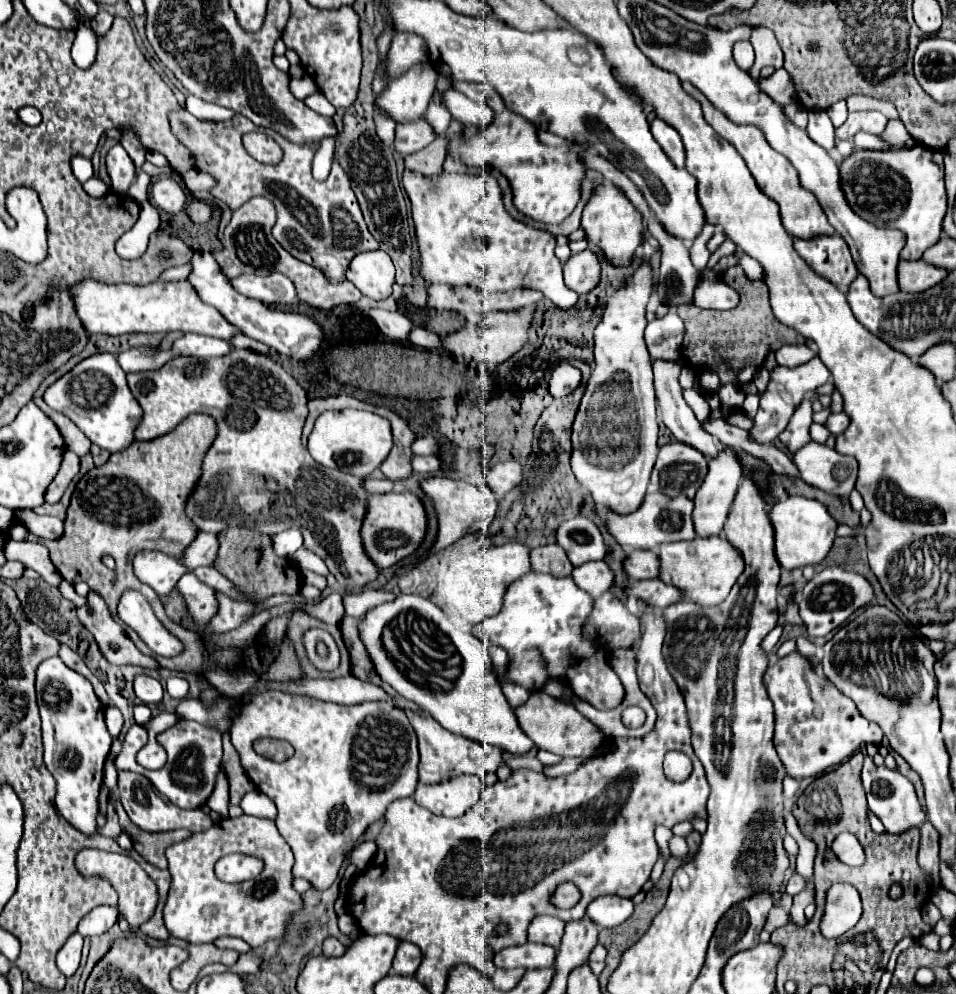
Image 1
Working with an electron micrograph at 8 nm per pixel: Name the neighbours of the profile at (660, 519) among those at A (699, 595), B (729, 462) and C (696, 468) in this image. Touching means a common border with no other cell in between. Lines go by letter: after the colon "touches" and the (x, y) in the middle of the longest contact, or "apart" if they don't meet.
A: touches (674, 542)
B: touches (692, 519)
C: touches (672, 496)

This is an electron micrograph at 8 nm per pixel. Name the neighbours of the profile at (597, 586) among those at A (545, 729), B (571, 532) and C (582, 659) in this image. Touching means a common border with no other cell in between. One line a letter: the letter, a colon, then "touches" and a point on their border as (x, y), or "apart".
A: apart
B: touches (589, 561)
C: touches (581, 588)

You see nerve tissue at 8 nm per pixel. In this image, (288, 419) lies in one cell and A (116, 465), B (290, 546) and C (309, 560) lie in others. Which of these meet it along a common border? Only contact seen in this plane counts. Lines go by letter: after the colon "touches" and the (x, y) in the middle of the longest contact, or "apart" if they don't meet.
A: touches (202, 459)
B: touches (295, 527)
C: touches (317, 555)

